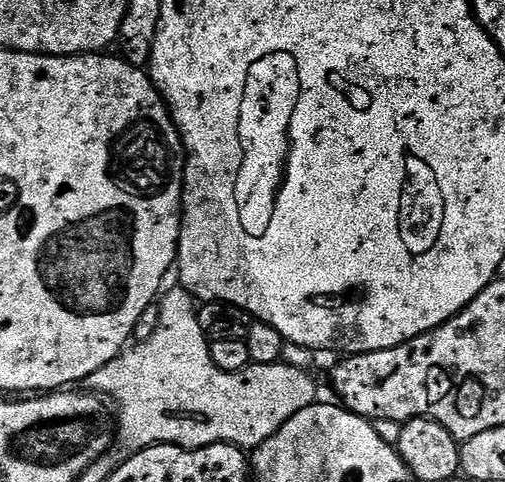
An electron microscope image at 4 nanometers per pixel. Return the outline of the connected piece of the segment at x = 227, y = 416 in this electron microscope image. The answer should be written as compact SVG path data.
M179 285L169 291L162 296L163 304L162 299L158 304L159 324L155 332L144 343L136 342L128 346L122 355L97 369L97 373L85 381L86 386L91 386L88 388L92 392L106 397L113 407L115 402L117 443L124 447L124 452L144 451L146 447L156 447L159 443L172 443L175 447L233 443L236 447L254 449L273 437L273 433L277 433L277 429L281 429L289 417L317 402L315 383L310 379L310 374L293 369L293 365L285 365L282 361L273 365L252 365L238 375L217 369L217 365L213 365L208 332L199 325L195 296Z

